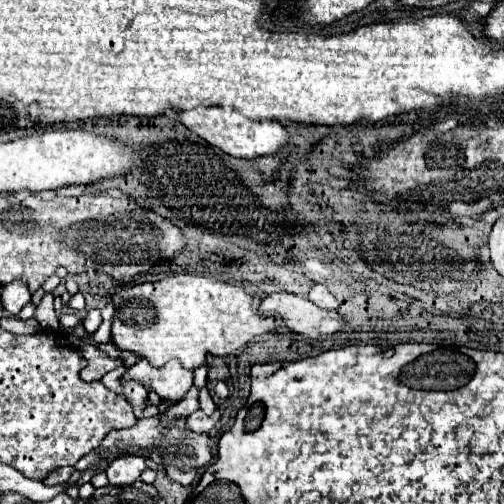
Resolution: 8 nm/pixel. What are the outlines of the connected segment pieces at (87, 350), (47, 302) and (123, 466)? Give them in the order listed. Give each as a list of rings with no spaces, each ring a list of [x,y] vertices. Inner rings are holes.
[[[82,344],[82,346],[76,346],[76,352],[86,360],[86,366],[82,368],[80,376],[86,380],[86,382],[94,382],[94,380],[100,380],[108,370],[114,370],[118,366],[122,366],[124,362],[118,358],[110,358],[108,354],[100,352],[96,346],[92,344]]]
[[[47,292],[41,302],[36,306],[36,314],[34,316],[42,330],[53,329],[58,330],[60,323],[54,310],[54,295]]]
[[[124,456],[124,458],[116,458],[116,462],[112,462],[106,468],[108,480],[110,484],[132,484],[140,478],[140,472],[146,468],[144,458],[142,456]]]

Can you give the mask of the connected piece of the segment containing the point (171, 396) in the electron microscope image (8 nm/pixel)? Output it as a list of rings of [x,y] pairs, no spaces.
[[[140,358],[140,362],[126,370],[122,382],[138,382],[148,392],[154,390],[164,402],[180,402],[192,388],[192,378],[192,370],[182,368],[176,358],[160,368],[152,368],[146,358]]]

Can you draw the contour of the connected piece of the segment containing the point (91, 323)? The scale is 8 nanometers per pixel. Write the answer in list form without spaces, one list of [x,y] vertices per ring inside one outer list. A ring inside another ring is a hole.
[[[98,309],[90,310],[83,321],[83,326],[88,333],[93,333],[102,323],[102,316]]]

